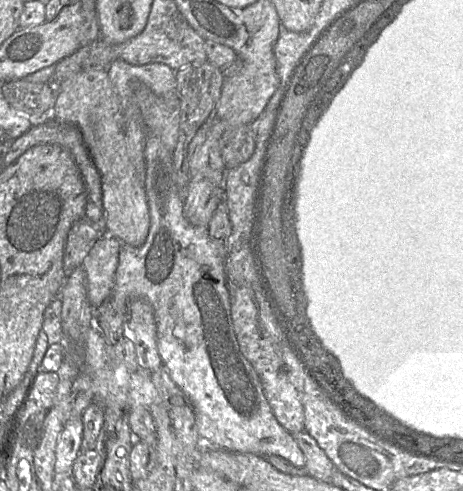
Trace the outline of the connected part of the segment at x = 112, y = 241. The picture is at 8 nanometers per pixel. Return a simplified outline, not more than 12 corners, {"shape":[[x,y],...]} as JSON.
{"shape":[[104,235],[81,266],[97,308],[111,295],[122,243]]}

